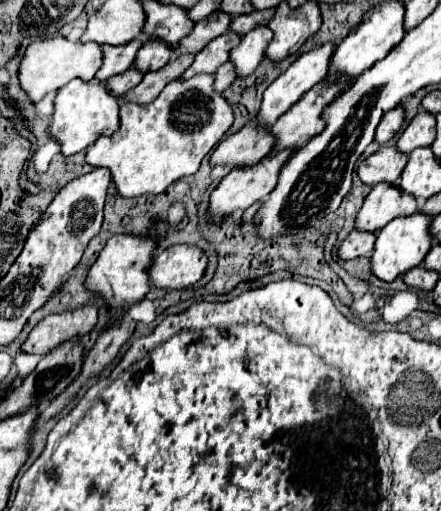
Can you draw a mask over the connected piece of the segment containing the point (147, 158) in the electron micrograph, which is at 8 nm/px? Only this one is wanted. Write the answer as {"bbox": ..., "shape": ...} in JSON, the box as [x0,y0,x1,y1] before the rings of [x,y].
{"bbox":[85,74,233,198],"shape":[[[195,74],[189,80],[173,80],[151,104],[123,104],[121,126],[109,138],[99,138],[87,148],[85,162],[93,168],[107,168],[117,194],[135,198],[141,194],[161,194],[175,180],[195,174],[201,160],[221,142],[233,124],[229,102],[213,90],[211,74]]]}

